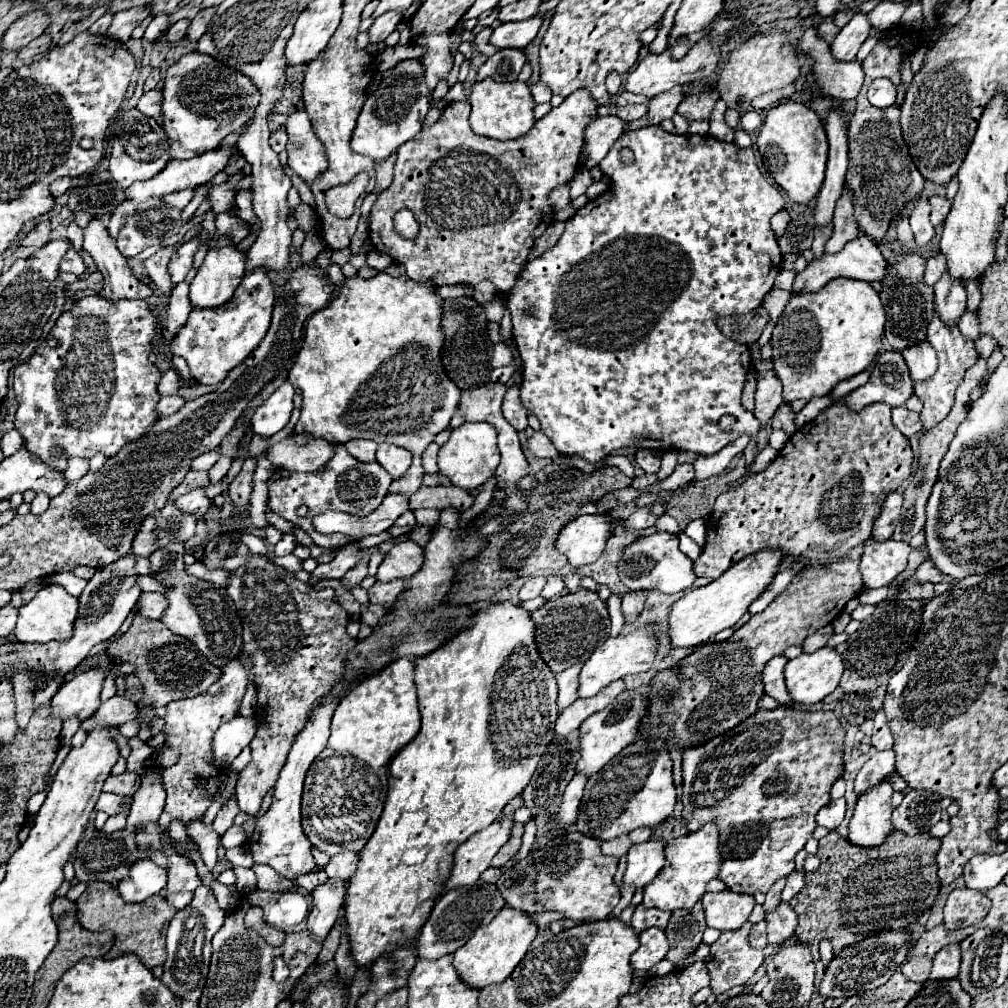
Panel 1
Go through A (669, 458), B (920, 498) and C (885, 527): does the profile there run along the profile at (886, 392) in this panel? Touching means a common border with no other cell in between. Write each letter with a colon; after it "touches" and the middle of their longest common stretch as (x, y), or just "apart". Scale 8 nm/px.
A: apart
B: apart
C: apart

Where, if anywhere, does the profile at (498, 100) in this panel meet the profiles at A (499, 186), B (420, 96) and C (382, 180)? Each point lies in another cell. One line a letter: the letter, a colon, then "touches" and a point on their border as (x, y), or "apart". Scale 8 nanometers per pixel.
A: touches (492, 137)
B: apart
C: apart

